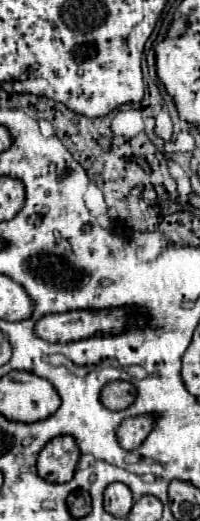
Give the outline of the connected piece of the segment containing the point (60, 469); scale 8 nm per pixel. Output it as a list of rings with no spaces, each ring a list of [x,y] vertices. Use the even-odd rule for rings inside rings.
[[[57,436],[39,452],[37,474],[47,482],[69,482],[79,456],[81,452],[71,436]]]

